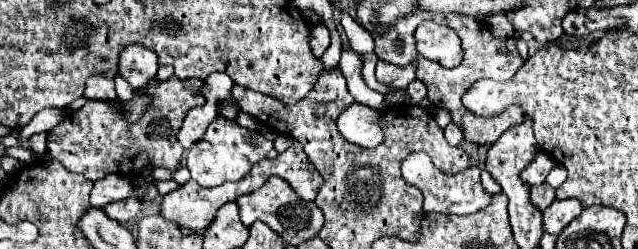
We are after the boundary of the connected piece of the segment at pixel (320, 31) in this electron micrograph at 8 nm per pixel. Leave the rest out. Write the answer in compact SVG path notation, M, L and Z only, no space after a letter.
M317 24L317 26L311 26L311 36L309 36L309 46L311 46L311 52L319 58L331 44L331 36L329 36L329 30L323 26L323 24Z

